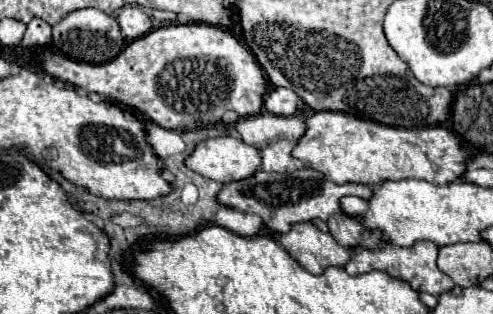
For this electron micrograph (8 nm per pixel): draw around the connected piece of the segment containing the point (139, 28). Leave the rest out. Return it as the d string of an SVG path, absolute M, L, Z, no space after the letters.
M134 5L120 9L118 23L120 23L120 29L126 39L138 39L138 37L150 33L150 29L152 29L150 17L140 7L134 7Z

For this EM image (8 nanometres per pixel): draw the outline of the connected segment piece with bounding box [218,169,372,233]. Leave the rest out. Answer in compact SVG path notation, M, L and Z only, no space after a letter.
M300 169L300 171L288 173L288 175L258 171L250 179L226 183L218 195L218 201L222 205L228 205L238 211L256 213L262 217L262 221L268 229L278 231L278 233L288 233L292 229L292 225L296 225L296 223L306 223L306 221L314 221L314 219L326 221L330 215L342 213L340 199L346 195L356 195L360 199L372 199L372 189L366 185L354 185L354 183L336 185L314 169Z

